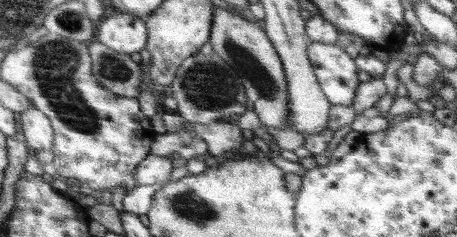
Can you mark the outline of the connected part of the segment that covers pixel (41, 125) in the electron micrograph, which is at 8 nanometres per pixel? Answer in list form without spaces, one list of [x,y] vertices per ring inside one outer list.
[[[34,106],[19,114],[27,143],[36,149],[52,149],[55,145],[55,128],[51,118]]]

